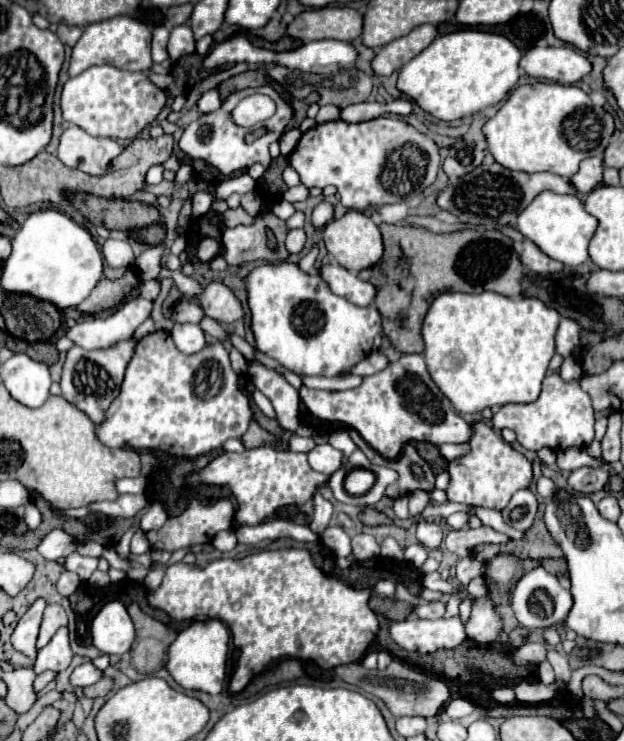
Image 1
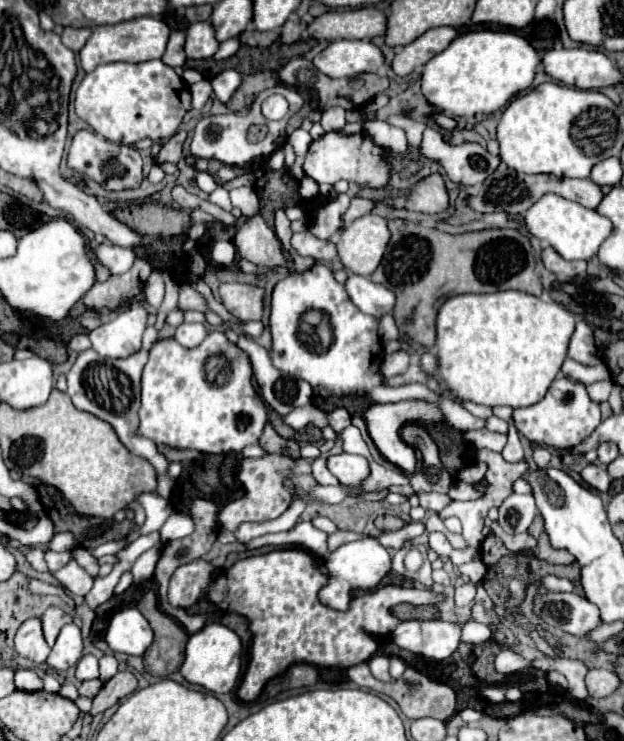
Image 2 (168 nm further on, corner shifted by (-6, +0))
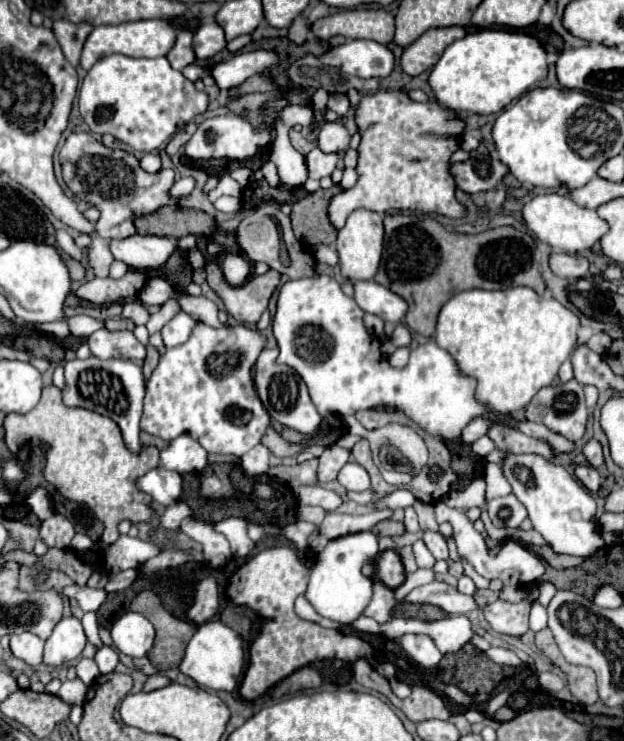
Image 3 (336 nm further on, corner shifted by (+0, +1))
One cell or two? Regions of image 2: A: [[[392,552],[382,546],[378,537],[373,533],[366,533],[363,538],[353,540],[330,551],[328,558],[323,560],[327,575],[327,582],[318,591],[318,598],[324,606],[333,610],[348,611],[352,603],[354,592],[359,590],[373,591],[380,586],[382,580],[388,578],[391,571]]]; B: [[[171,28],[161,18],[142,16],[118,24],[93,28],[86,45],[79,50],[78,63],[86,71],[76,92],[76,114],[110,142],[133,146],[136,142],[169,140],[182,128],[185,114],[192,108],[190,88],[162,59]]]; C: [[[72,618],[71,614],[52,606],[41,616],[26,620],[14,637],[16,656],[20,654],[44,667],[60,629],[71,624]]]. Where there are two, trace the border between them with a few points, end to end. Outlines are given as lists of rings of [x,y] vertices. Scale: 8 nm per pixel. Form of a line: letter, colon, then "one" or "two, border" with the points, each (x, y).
A: one
B: two, border (160, 59), (136, 63), (110, 61), (100, 63), (86, 73)
C: two, border (39, 617), (43, 637), (50, 646)

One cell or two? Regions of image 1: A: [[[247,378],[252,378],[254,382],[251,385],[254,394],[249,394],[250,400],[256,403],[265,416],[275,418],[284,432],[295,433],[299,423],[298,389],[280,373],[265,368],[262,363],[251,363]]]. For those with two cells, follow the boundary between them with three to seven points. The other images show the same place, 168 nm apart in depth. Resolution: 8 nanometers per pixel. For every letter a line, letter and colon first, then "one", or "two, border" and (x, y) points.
A: two, border (252, 388), (256, 388), (271, 403), (275, 417)

